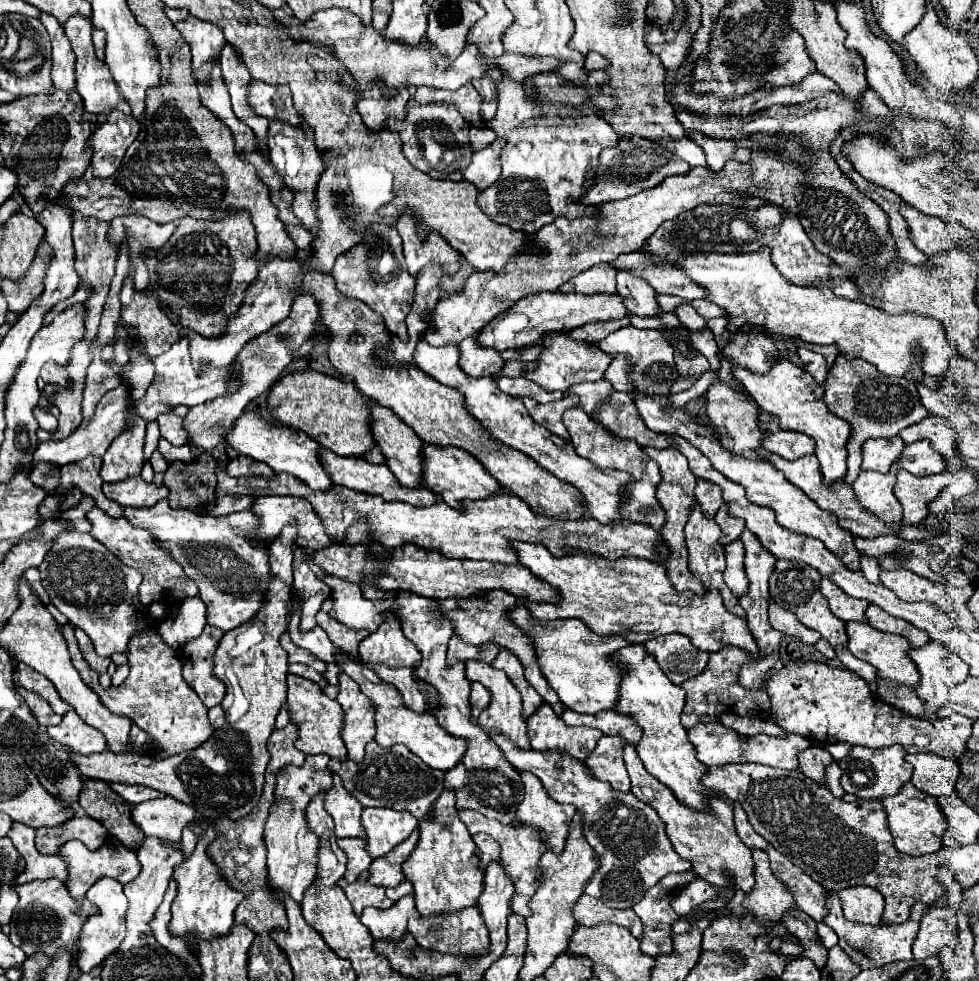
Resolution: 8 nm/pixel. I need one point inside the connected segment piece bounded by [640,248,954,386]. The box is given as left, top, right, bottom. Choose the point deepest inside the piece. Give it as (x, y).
(748, 287)

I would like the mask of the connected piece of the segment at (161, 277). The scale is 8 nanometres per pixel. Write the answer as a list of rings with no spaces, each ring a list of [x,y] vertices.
[[[232,212],[232,214],[228,214],[226,218],[222,218],[220,222],[206,222],[206,220],[196,220],[196,218],[180,218],[178,220],[178,224],[176,224],[176,230],[174,230],[174,234],[170,236],[170,240],[162,246],[162,248],[156,248],[154,252],[156,252],[156,256],[154,258],[146,258],[146,264],[148,264],[148,272],[150,272],[150,286],[152,286],[152,290],[156,292],[156,296],[158,298],[166,298],[168,302],[174,302],[174,310],[178,310],[178,324],[180,326],[186,326],[186,328],[192,328],[192,330],[196,330],[198,334],[202,334],[202,336],[218,336],[222,330],[224,330],[224,326],[226,326],[226,322],[228,322],[228,316],[232,316],[238,308],[240,308],[240,304],[242,304],[242,298],[244,298],[244,292],[246,292],[246,286],[250,286],[250,282],[256,278],[256,274],[258,274],[258,264],[254,262],[254,250],[256,250],[258,246],[256,246],[256,232],[254,232],[254,224],[250,222],[250,216],[246,214],[246,212]]]

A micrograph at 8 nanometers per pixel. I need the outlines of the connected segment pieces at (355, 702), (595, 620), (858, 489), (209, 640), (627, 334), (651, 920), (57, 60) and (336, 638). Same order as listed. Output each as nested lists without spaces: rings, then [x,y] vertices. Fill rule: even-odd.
[[[340,674],[340,704],[344,710],[342,740],[348,748],[348,760],[360,764],[364,760],[364,746],[374,740],[374,708],[372,702],[358,690],[358,684],[346,674]]]
[[[520,540],[510,542],[510,546],[514,546],[522,566],[530,568],[536,578],[548,582],[560,594],[558,602],[532,602],[528,598],[518,600],[538,620],[578,618],[594,634],[622,636],[632,644],[644,644],[652,638],[678,632],[688,636],[698,650],[714,652],[722,650],[726,644],[732,644],[752,654],[758,652],[754,636],[750,630],[746,630],[746,622],[742,618],[734,618],[734,614],[724,608],[720,594],[710,590],[704,596],[696,596],[688,590],[674,590],[666,578],[666,572],[662,570],[662,564],[654,564],[636,556],[620,556],[616,560],[608,560],[592,552],[554,556],[544,544],[528,544]],[[650,568],[658,570],[650,574]]]
[[[898,464],[890,468],[890,474],[878,474],[878,472],[860,472],[856,482],[852,484],[854,494],[858,498],[858,504],[874,514],[876,518],[884,520],[886,524],[898,528],[902,518],[902,508],[896,496],[892,494],[894,488],[894,476],[898,472]]]
[[[204,626],[202,634],[194,640],[188,640],[180,650],[180,662],[182,662],[182,672],[190,688],[196,690],[200,700],[212,708],[218,706],[226,694],[226,686],[222,680],[212,676],[214,670],[214,652],[216,646],[222,638],[222,630],[214,626]]]
[[[624,326],[612,334],[608,334],[602,342],[598,342],[598,348],[606,354],[622,354],[630,362],[630,386],[634,394],[644,396],[668,396],[672,384],[678,380],[678,370],[674,364],[674,348],[666,338],[662,338],[662,332],[658,330],[638,330],[632,326]]]
[[[690,870],[690,872],[684,872],[684,874],[666,874],[654,888],[650,888],[644,898],[632,906],[632,910],[636,912],[636,916],[642,920],[642,940],[640,940],[640,948],[642,952],[650,954],[650,956],[658,956],[658,954],[666,954],[670,952],[670,946],[672,946],[672,924],[674,920],[678,920],[680,916],[670,908],[670,902],[680,894],[680,890],[688,884],[696,880],[696,874]]]
[[[42,14],[42,24],[50,34],[52,40],[52,82],[56,90],[72,92],[76,90],[76,78],[74,78],[74,52],[70,50],[70,40],[64,34],[64,28],[58,20],[50,14]]]
[[[330,600],[324,604],[324,608],[318,612],[316,620],[318,620],[318,626],[328,634],[328,638],[332,640],[332,644],[340,650],[346,650],[346,654],[350,654],[352,658],[358,658],[358,644],[360,640],[364,640],[370,632],[366,630],[352,630],[348,626],[344,626],[342,622],[334,620],[330,616]]]

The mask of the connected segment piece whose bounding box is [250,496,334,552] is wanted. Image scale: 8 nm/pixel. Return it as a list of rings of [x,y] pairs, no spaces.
[[[260,496],[260,498],[256,498],[256,500],[252,502],[250,512],[258,516],[260,526],[258,526],[256,534],[258,534],[258,536],[264,536],[264,540],[274,540],[274,538],[280,536],[280,532],[282,532],[284,526],[296,524],[296,526],[298,526],[296,546],[302,546],[302,548],[314,552],[316,546],[328,546],[330,542],[334,542],[334,540],[330,540],[330,538],[326,538],[326,536],[312,536],[312,526],[318,526],[320,522],[318,522],[318,516],[314,514],[310,502],[306,502],[304,498],[274,498],[274,496]]]

